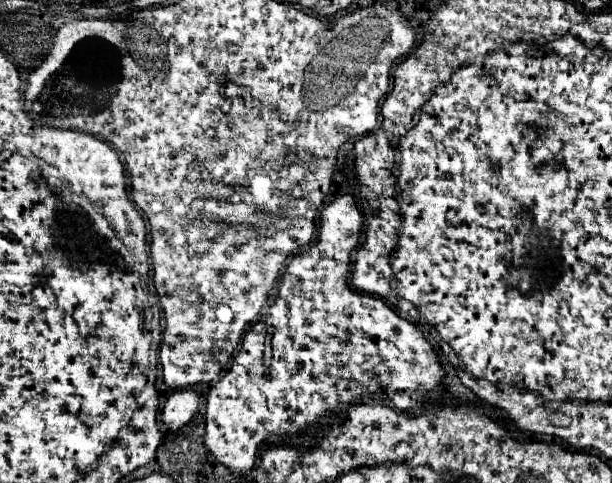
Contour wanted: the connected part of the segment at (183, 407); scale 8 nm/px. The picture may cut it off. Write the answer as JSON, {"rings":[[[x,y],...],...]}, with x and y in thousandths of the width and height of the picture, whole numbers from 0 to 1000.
{"rings":[[[296,805],[276,818],[270,843],[266,843],[266,876],[279,888],[289,892],[302,876],[312,872],[319,851],[325,847],[325,818],[315,805]]]}

